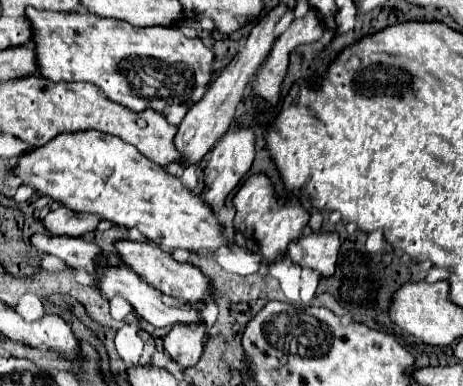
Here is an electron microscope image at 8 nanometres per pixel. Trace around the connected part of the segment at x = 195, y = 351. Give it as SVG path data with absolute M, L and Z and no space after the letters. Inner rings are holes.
M173 325L165 337L165 351L181 367L193 367L203 353L205 325Z

